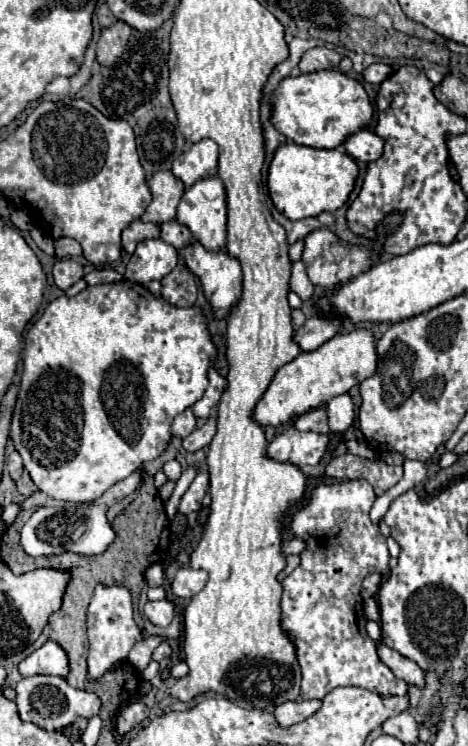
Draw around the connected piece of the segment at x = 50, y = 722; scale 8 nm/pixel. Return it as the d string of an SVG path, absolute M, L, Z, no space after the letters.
M30 676L22 678L16 686L16 704L22 722L32 722L44 730L64 730L74 724L76 718L92 718L100 710L100 698L92 692L72 688L66 678L60 676Z

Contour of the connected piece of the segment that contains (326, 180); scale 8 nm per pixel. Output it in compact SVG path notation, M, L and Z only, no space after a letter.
M286 142L274 154L268 170L268 192L274 206L290 220L304 220L322 212L334 212L344 206L358 178L356 160L342 148L316 150Z

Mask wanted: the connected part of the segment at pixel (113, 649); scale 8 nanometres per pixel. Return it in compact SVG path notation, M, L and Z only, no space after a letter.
M98 584L88 606L88 678L100 680L108 670L116 670L122 664L126 664L134 644L144 638L144 632L134 622L130 590L120 584Z

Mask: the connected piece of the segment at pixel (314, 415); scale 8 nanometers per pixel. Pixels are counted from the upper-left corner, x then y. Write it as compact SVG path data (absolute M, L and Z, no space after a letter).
M314 408L314 410L308 410L304 412L302 416L296 418L294 422L294 428L296 430L312 430L312 432L330 432L328 430L328 414L324 408Z

